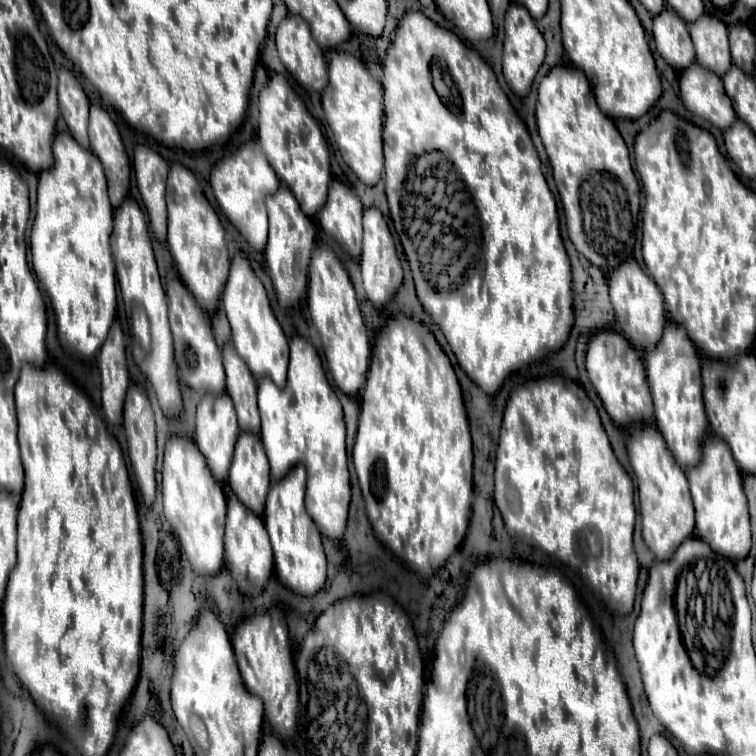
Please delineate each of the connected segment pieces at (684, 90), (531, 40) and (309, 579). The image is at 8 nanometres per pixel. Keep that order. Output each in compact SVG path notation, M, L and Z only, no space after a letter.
M696 63L680 75L680 97L690 113L710 121L722 131L736 121L736 113L724 93L722 79Z
M518 3L510 5L504 27L506 27L506 37L504 37L504 53L502 53L502 73L504 73L504 79L506 79L508 87L512 89L512 93L518 97L526 97L532 87L532 81L544 61L546 43L544 43L542 33L538 31L534 19L530 17L530 13Z
M302 465L292 469L284 479L272 483L266 499L264 525L272 543L274 571L278 581L300 597L312 597L322 589L326 581L326 555L322 547L322 535L316 529L314 521L306 515L304 489L306 489L306 469Z

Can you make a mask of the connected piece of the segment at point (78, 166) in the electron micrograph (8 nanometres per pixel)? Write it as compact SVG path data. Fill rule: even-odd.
M70 133L56 135L52 143L54 167L40 173L36 217L30 233L30 249L34 271L52 299L56 311L56 333L62 349L72 357L92 361L102 343L106 341L108 329L116 315L116 269L112 265L112 207L106 189L106 177L98 157L82 149Z

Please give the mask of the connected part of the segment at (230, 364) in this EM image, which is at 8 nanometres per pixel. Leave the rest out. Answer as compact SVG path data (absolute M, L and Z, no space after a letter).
M226 345L222 357L226 371L226 393L234 403L240 431L260 435L260 417L256 409L256 379L252 377L250 369L244 365L244 361L238 357L232 345Z

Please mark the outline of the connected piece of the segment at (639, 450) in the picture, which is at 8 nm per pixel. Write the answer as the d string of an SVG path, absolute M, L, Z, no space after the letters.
M656 427L632 429L628 441L628 457L638 483L644 543L656 555L656 559L668 561L678 545L694 535L694 513L688 479L684 469L672 459Z

